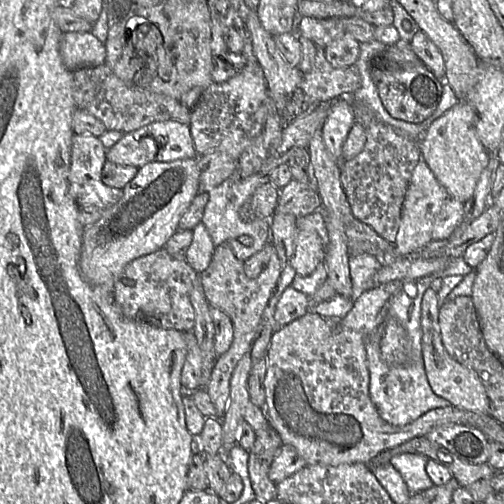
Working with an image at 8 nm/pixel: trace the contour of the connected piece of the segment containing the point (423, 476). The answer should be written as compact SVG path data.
M402 453L393 456L389 462L402 476L411 495L434 486L426 472L429 458L418 453Z

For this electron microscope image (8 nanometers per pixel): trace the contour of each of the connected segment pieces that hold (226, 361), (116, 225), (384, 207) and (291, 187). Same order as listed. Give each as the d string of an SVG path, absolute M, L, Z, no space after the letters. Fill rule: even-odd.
M222 243L215 247L209 266L199 274L199 283L210 306L227 314L234 328L233 342L224 354L216 358L209 382L205 387L218 412L218 419L223 417L228 406L233 372L256 335L263 312L281 272L281 263L277 253L271 256L267 267L254 279L246 276L244 263L235 257L227 243Z
M198 158L181 159L171 162L152 162L140 167L135 177L122 189L121 199L113 206L105 209L101 218L95 224L85 228L83 231L79 268L85 280L93 286L101 287L104 290L113 292L115 282L123 272L124 268L131 261L164 248L169 238L178 231L178 224L181 216L187 210L193 198L198 193L199 175Z
M350 98L350 104L356 124L363 126L366 132L366 143L356 157L346 160L340 169L340 180L353 216L369 225L380 237L395 243L401 222L402 205L411 181L414 168L421 160L418 145L408 136L399 134L393 127L377 119L373 111L366 105Z
M292 179L289 184L279 190L276 211L292 214L298 219L321 209L318 191L310 183Z

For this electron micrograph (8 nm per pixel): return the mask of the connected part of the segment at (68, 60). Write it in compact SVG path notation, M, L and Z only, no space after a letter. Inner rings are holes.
M91 31L62 33L59 49L63 64L70 71L105 63L105 44Z

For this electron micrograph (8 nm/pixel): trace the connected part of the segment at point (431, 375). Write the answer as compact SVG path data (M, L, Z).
M429 287L422 299L421 321L423 331L422 354L429 384L434 393L449 401L451 406L488 415L490 401L480 377L474 370L452 358L443 345L439 326L439 310L438 293Z

